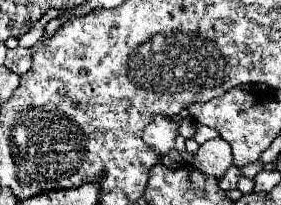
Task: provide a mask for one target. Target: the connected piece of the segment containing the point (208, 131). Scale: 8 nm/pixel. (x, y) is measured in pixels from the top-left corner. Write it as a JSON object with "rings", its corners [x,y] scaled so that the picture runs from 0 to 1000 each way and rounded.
{"rings":[[[705,620],[705,639],[698,639],[698,659],[690,659],[690,688],[705,688],[712,707],[719,698],[733,698],[733,688],[747,688],[747,678],[776,678],[783,668],[783,649],[769,639],[769,629],[754,629],[754,620]]]}

